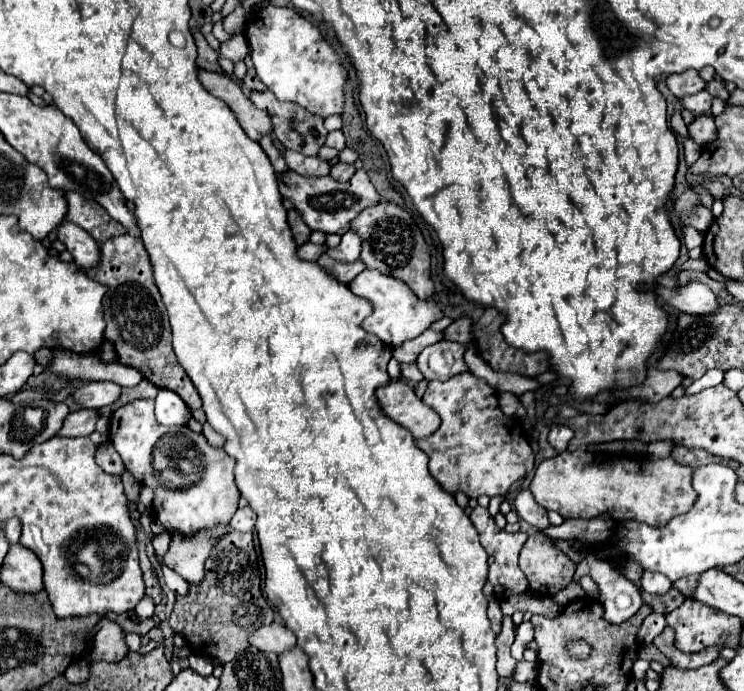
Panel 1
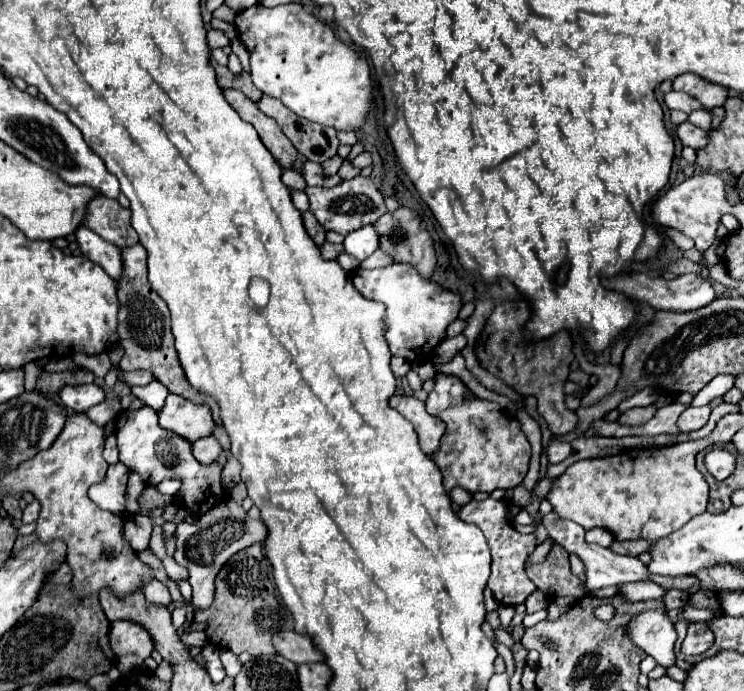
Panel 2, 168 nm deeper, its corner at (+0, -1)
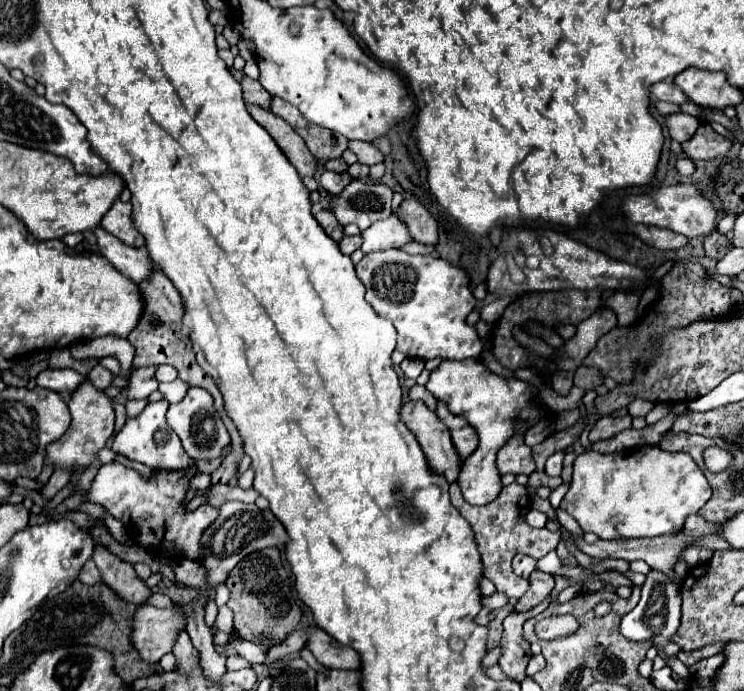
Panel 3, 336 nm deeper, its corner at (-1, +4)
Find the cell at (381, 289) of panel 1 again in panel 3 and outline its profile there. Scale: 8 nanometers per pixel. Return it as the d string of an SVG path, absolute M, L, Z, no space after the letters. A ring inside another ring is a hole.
M387 249L377 253L367 253L357 263L357 277L363 281L367 293L365 299L371 303L377 315L391 319L397 329L397 349L407 357L417 357L423 361L441 359L477 359L483 351L483 341L477 329L465 323L465 317L475 307L475 297L469 289L469 277L465 269L451 265L449 261L433 255L409 255L401 249Z

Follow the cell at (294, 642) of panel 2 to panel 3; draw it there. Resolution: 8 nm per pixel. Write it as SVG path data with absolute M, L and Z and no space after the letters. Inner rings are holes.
M309 627L309 643L307 649L317 657L319 663L323 663L327 669L351 669L359 671L361 657L355 649L341 645L331 635L327 635L323 629Z

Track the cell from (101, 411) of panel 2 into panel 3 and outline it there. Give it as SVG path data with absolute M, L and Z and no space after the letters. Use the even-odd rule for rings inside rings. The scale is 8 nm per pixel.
M141 367L141 369L133 369L125 395L129 399L145 399L153 391L157 391L157 387L159 381L155 379L155 367Z

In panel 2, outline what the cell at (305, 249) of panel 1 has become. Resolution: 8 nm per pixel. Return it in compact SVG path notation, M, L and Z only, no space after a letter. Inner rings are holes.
M324 242L320 246L320 254L324 260L334 260L338 256L338 252L342 252L342 244L330 244L330 242Z

